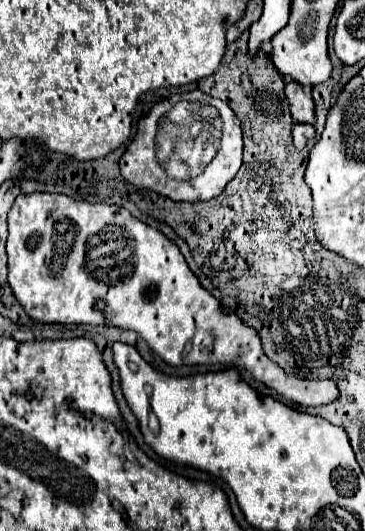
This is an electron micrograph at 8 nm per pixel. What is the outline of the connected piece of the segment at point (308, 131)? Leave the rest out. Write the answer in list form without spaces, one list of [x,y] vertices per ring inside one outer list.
[[[294,124],[292,136],[294,136],[294,148],[302,150],[306,146],[306,142],[314,138],[314,126],[312,124]]]

